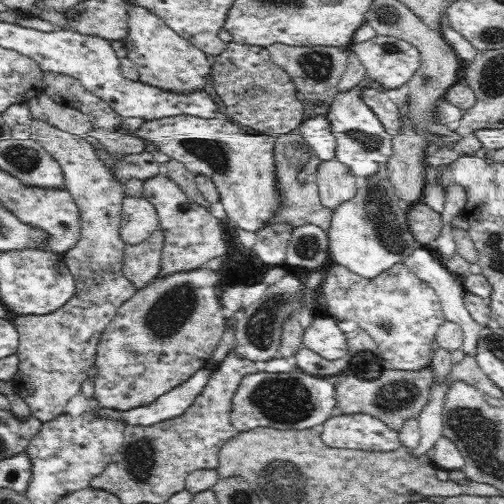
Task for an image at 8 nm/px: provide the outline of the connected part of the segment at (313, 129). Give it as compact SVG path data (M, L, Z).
M329 102L320 104L318 114L304 119L298 126L298 134L309 144L313 155L324 162L335 158L338 139L328 122L326 111L328 109Z

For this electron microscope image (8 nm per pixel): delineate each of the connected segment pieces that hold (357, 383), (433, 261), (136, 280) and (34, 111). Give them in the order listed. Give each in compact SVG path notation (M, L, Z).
M382 369L380 376L376 379L363 379L352 373L341 376L336 383L336 408L338 414L369 414L387 423L389 427L399 434L401 424L406 419L418 417L426 402L430 400L430 388L436 382L434 369L412 370L388 370Z
M420 248L413 251L412 255L406 258L404 264L420 279L422 282L427 282L432 288L435 289L436 294L439 296L439 300L442 304L442 311L444 312L445 319L447 321L454 322L461 326L463 330L463 345L461 350L466 356L474 356L477 352L476 346L478 346L479 334L484 329L484 326L480 325L472 319L472 316L468 313L464 303L464 296L467 293L465 288L461 286L459 276L445 267L440 260L428 249Z
M159 228L140 244L125 244L121 271L134 288L148 286L160 274L164 242L163 232Z
M40 92L28 99L25 104L30 110L32 119L41 118L47 124L66 133L82 137L92 130L91 122L86 114L68 105L57 103L45 92Z

